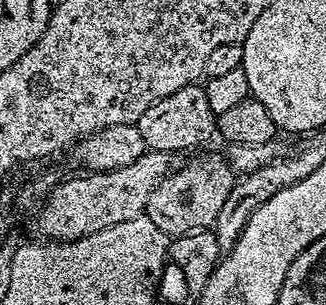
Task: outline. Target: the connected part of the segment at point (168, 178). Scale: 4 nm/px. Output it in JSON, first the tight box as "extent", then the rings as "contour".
{"extent":[146,158,236,237],"contour":[[[225,158],[194,159],[166,175],[152,189],[152,197],[148,197],[146,216],[168,237],[187,235],[193,231],[204,231],[213,228],[220,209],[224,209],[224,201],[228,201],[228,193],[236,182],[236,172],[230,168]]]}

